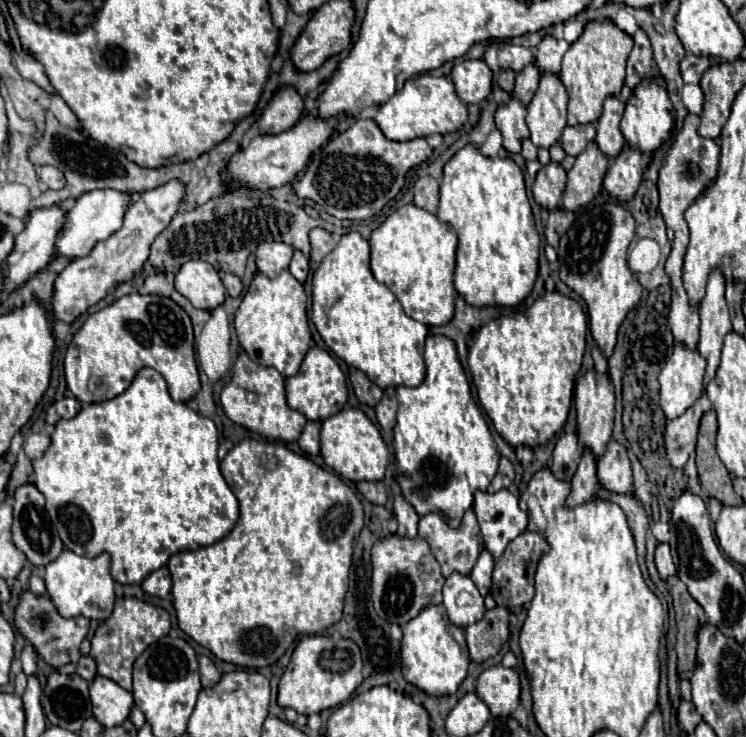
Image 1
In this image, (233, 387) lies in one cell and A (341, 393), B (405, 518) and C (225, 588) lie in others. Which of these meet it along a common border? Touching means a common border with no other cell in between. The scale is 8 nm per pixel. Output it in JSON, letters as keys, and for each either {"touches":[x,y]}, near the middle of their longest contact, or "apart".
{"A":{"touches":[289,405]},"B":"apart","C":{"touches":[272,440]}}

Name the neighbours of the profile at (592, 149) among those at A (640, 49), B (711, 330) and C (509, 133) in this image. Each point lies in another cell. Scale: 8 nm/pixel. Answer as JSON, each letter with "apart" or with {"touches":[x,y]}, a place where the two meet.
{"A":"apart","B":"apart","C":"apart"}

